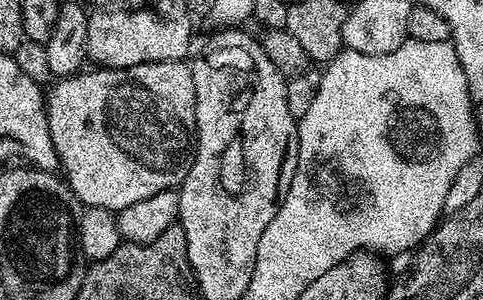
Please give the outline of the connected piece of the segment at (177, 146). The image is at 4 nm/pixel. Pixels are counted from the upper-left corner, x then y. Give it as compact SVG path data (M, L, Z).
M172 59L170 61L146 61L124 69L104 69L102 67L89 69L74 73L71 77L58 78L46 94L49 135L53 139L53 147L59 156L59 169L72 193L75 194L75 198L82 201L87 207L118 211L131 206L132 203L137 203L137 199L149 199L153 195L163 193L166 189L178 189L185 175L189 175L191 164L195 162L195 88L190 64L186 60L183 62Z

